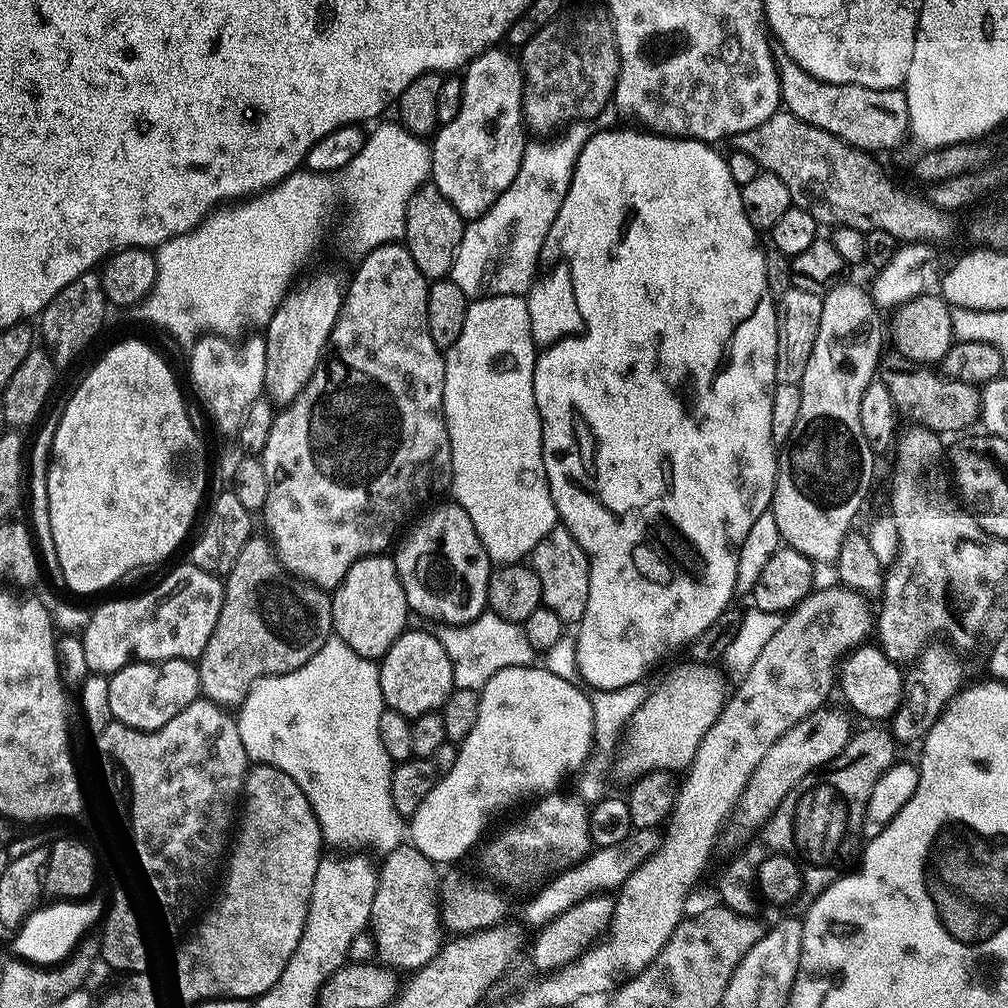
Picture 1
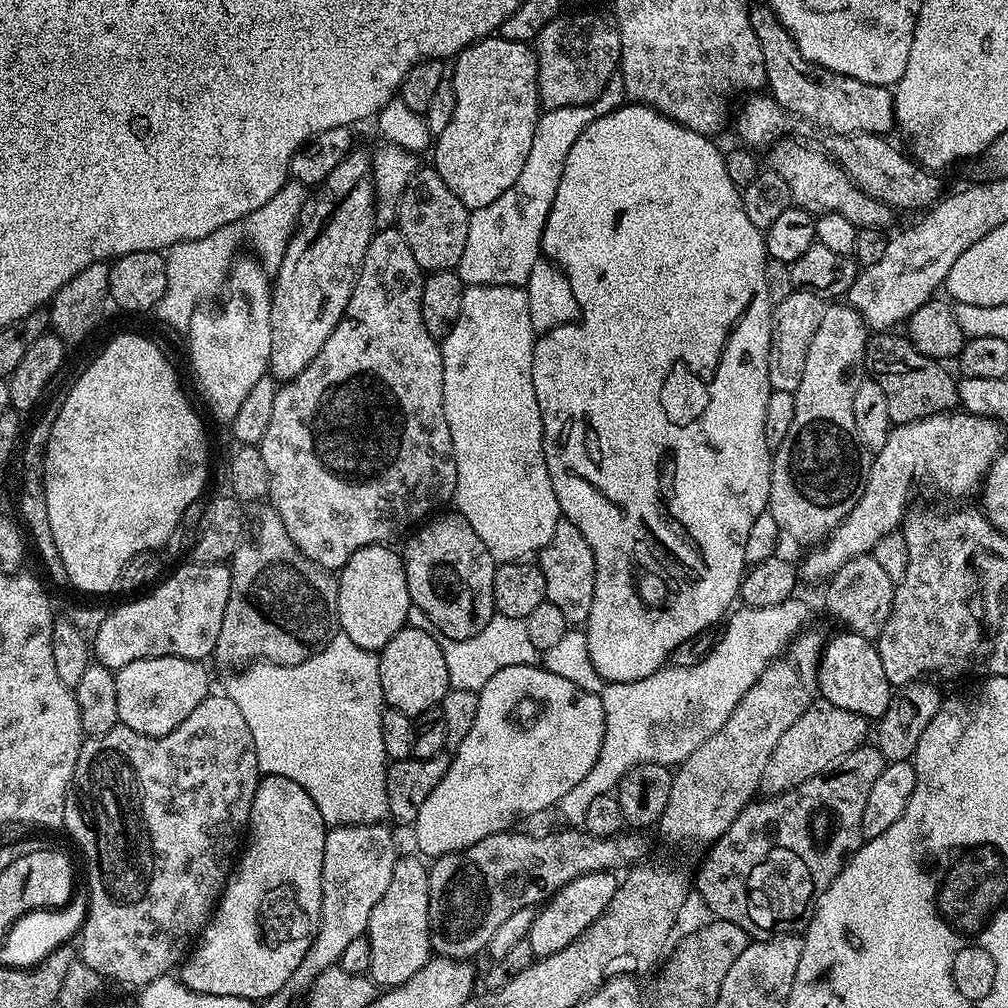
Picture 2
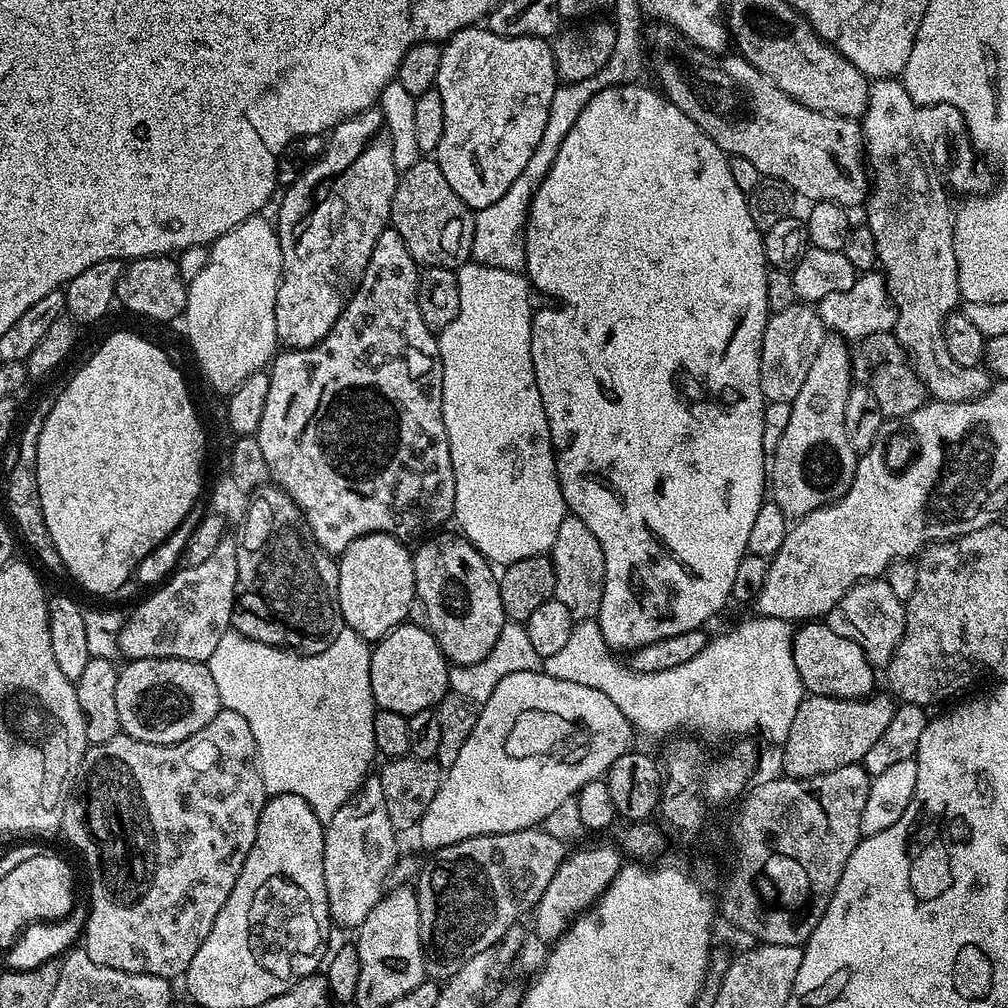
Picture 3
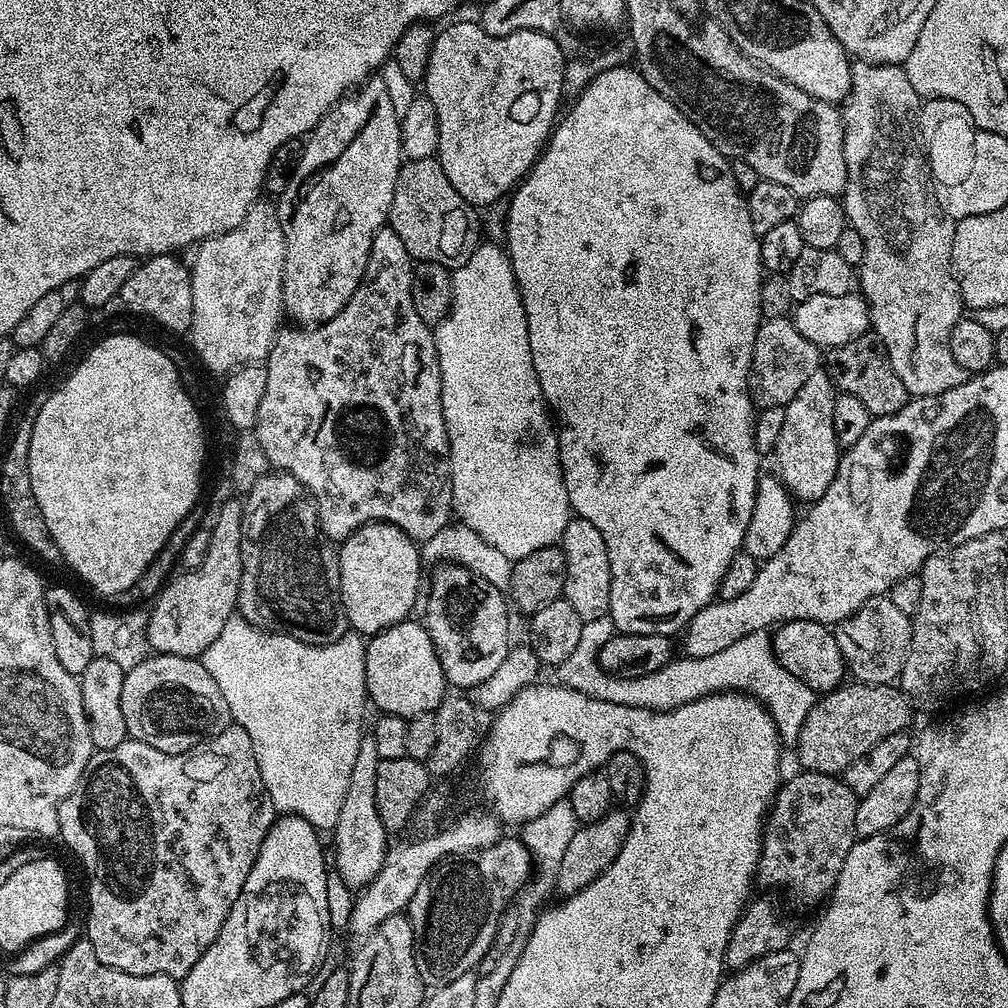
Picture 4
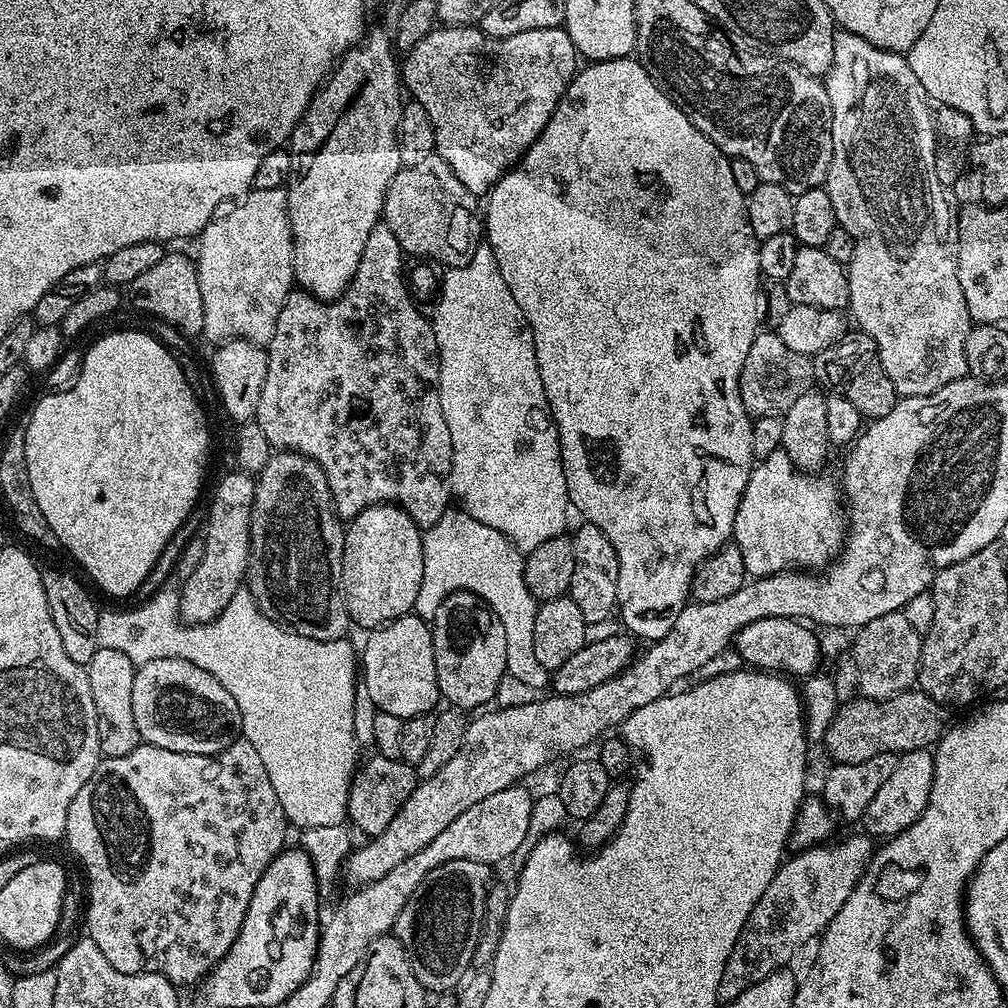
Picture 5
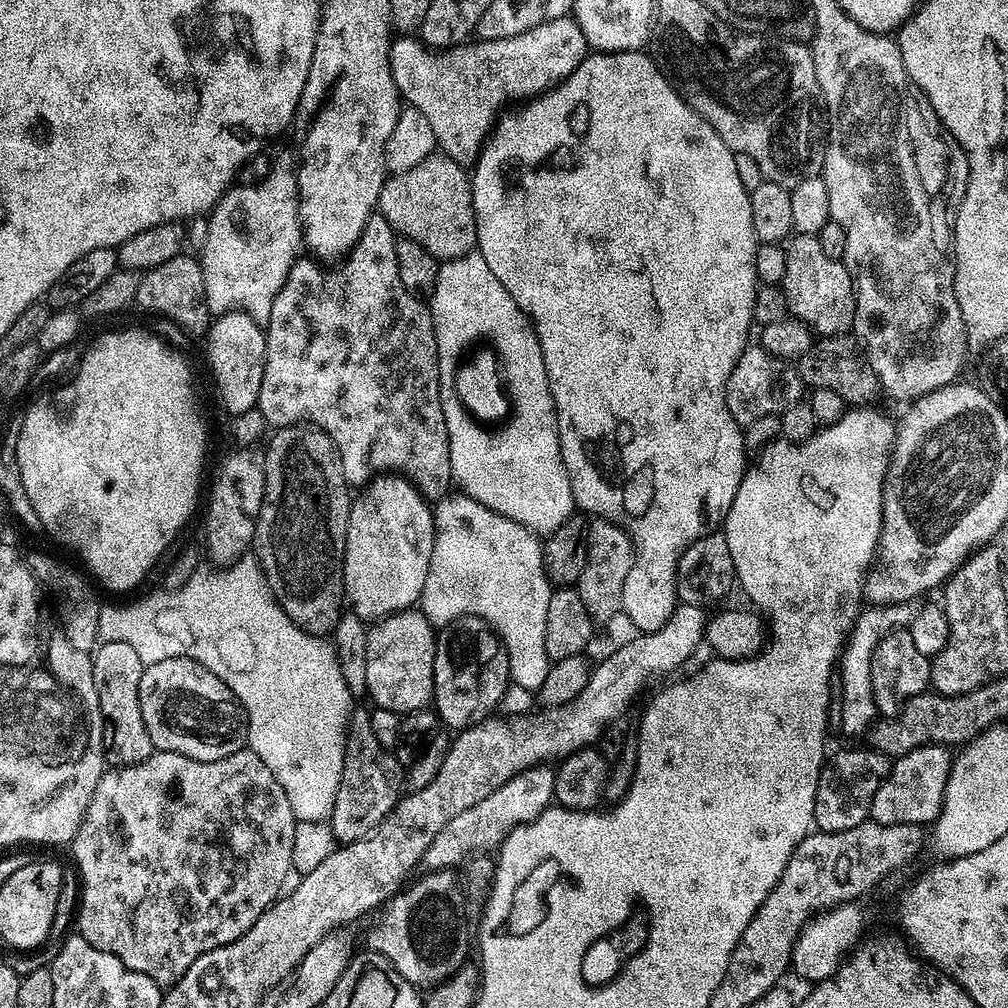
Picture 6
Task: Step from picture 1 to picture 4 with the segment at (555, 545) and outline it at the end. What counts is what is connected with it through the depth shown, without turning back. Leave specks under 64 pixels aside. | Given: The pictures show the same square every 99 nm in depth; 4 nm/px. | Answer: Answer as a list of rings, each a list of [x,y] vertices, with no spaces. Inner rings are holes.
[[[569,519],[564,535],[558,541],[564,549],[566,558],[566,582],[563,599],[578,610],[580,619],[587,622],[594,618],[609,615],[610,606],[610,558],[606,550],[606,542],[602,542],[602,534],[598,534],[598,526],[589,520]]]

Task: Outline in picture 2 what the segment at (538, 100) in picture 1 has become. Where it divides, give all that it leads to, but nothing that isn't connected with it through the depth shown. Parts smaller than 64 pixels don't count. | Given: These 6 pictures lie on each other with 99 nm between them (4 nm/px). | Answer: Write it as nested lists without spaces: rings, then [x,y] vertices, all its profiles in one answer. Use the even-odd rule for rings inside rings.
[[[572,12],[555,16],[534,41],[540,103],[545,109],[591,104],[620,67],[620,29],[611,15]]]

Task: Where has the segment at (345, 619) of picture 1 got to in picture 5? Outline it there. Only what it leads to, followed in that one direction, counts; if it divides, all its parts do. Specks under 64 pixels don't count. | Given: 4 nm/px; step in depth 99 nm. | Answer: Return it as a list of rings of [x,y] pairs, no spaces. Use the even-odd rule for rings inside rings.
[[[377,506],[368,508],[351,521],[352,524],[348,528],[348,533],[344,536],[344,557],[340,560],[340,580],[338,576],[338,584],[344,587],[344,604],[348,607],[348,612],[352,615],[352,620],[356,624],[361,624],[367,630],[375,630],[393,620],[400,619],[401,616],[411,613],[416,603],[416,590],[420,579],[420,570],[418,565],[422,560],[422,536],[419,531],[411,523],[406,522],[406,517],[399,507],[396,506]]]

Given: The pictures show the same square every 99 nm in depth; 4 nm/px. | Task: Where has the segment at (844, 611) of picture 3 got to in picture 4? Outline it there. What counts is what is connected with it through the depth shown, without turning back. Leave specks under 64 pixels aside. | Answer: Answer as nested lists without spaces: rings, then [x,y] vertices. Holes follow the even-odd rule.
[[[873,598],[865,602],[857,612],[835,625],[834,635],[849,673],[857,681],[873,686],[888,686],[899,677],[904,656],[912,641],[912,622],[889,598]]]

